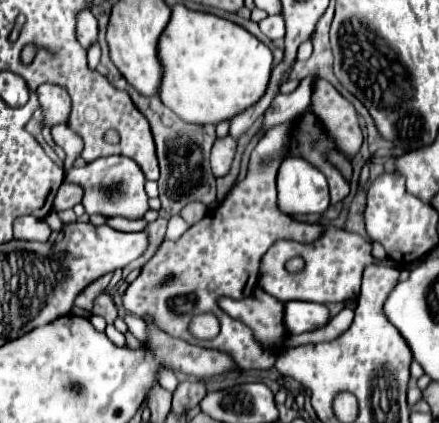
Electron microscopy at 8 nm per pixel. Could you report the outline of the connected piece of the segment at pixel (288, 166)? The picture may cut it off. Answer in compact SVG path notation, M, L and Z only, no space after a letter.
M290 155L278 169L278 207L292 213L322 213L330 205L322 171L300 155Z

